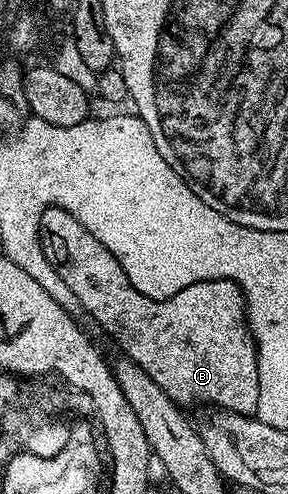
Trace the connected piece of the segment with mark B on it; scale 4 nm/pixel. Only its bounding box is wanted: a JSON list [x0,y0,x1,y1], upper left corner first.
[40,207,260,416]

